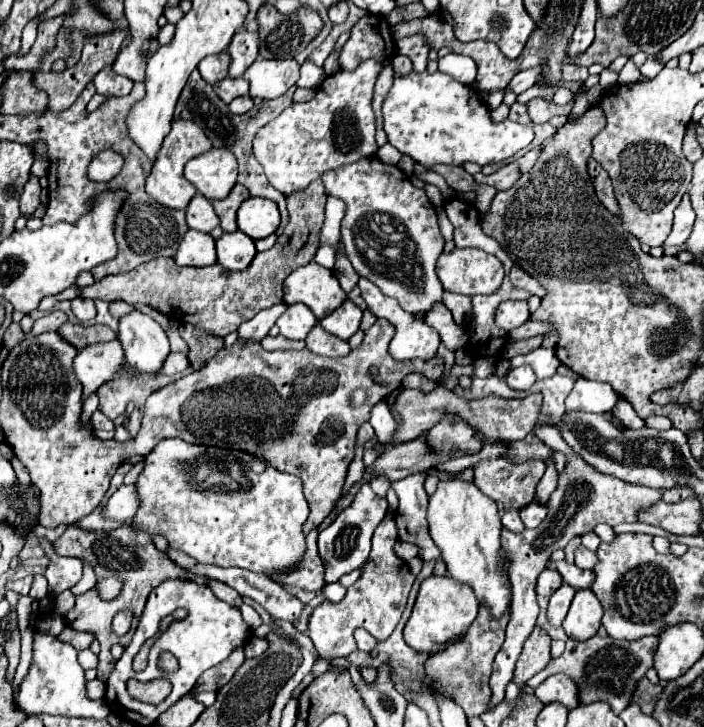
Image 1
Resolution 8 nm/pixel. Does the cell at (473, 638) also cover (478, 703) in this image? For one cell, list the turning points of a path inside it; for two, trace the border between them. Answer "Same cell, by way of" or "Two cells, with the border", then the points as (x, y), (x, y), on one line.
Same cell, by way of (471, 656), (470, 699)

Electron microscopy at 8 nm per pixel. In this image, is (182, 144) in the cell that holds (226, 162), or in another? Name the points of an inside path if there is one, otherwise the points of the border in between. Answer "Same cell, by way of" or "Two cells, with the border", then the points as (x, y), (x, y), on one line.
Two cells, with the border (197, 193), (194, 184), (184, 177), (184, 167), (190, 159), (213, 148)

